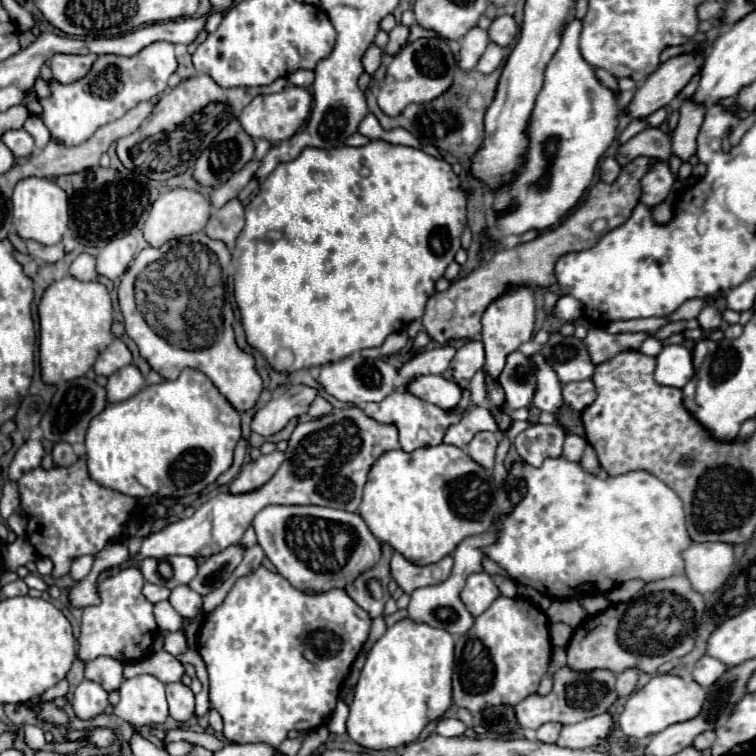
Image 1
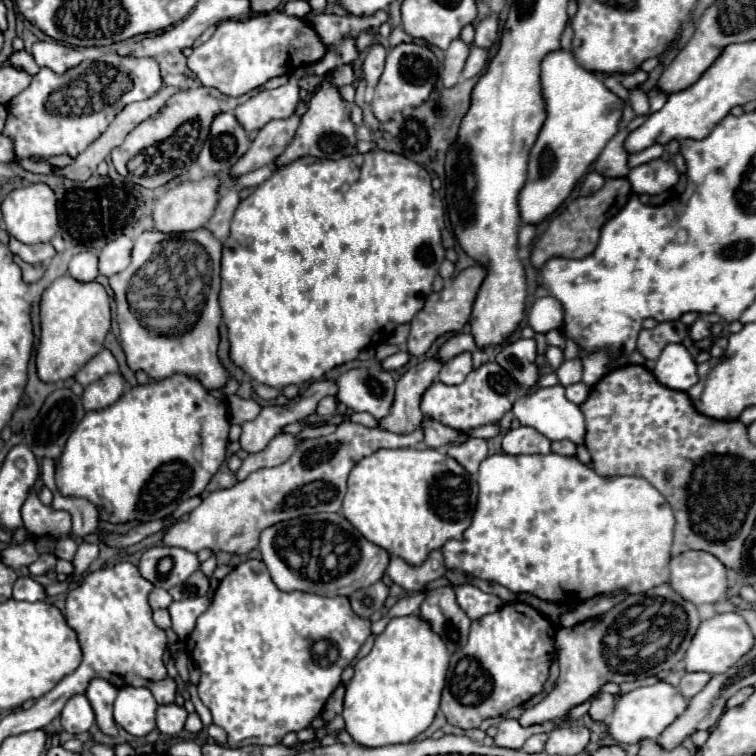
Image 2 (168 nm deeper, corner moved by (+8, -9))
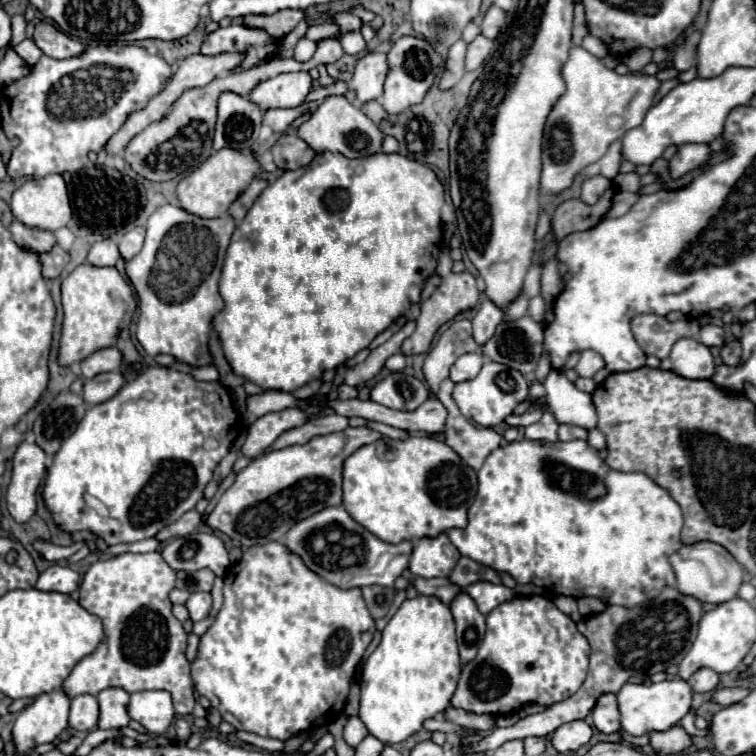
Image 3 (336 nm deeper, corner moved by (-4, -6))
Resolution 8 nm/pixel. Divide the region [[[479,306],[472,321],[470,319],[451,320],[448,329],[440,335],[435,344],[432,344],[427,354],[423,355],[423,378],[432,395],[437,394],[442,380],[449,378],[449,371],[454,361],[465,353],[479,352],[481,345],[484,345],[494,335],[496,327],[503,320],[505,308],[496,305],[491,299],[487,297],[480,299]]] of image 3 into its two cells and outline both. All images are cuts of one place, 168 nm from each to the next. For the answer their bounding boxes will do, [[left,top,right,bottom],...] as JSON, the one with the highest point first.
[[472,297,505,347],[423,319,480,395]]

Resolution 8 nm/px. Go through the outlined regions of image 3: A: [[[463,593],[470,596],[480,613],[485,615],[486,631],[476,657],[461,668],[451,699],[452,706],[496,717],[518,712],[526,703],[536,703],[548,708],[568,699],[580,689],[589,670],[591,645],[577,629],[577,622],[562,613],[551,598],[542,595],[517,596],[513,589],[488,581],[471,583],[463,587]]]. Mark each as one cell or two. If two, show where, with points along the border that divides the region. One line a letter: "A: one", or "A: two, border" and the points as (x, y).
A: two, border (515, 596), (500, 602), (485, 616)

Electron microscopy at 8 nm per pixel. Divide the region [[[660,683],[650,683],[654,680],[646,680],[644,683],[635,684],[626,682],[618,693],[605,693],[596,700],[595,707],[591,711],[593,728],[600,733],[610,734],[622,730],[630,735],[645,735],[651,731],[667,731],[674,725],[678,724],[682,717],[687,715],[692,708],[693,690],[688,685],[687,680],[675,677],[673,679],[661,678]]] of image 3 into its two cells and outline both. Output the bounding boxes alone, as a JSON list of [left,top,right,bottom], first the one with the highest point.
[[615,677,694,736],[591,693,621,734]]

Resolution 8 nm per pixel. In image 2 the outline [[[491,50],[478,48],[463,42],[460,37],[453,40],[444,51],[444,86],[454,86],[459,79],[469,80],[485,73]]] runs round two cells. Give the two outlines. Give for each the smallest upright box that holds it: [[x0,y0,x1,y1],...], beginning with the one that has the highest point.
[[442,37,470,86],[461,43,491,80]]

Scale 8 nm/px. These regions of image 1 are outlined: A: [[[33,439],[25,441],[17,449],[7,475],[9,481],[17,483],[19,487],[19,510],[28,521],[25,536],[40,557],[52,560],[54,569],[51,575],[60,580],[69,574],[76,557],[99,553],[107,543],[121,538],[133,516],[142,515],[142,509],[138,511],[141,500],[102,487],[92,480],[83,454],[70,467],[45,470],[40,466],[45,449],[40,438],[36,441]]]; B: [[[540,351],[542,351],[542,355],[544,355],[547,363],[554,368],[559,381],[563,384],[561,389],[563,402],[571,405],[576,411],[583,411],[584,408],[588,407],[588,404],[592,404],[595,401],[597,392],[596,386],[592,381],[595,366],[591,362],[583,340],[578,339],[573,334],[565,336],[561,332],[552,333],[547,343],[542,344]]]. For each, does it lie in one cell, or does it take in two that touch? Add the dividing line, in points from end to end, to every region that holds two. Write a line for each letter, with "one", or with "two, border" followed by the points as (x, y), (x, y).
A: two, border (41, 466), (28, 470), (18, 482)
B: two, border (591, 378), (570, 381), (563, 385)

